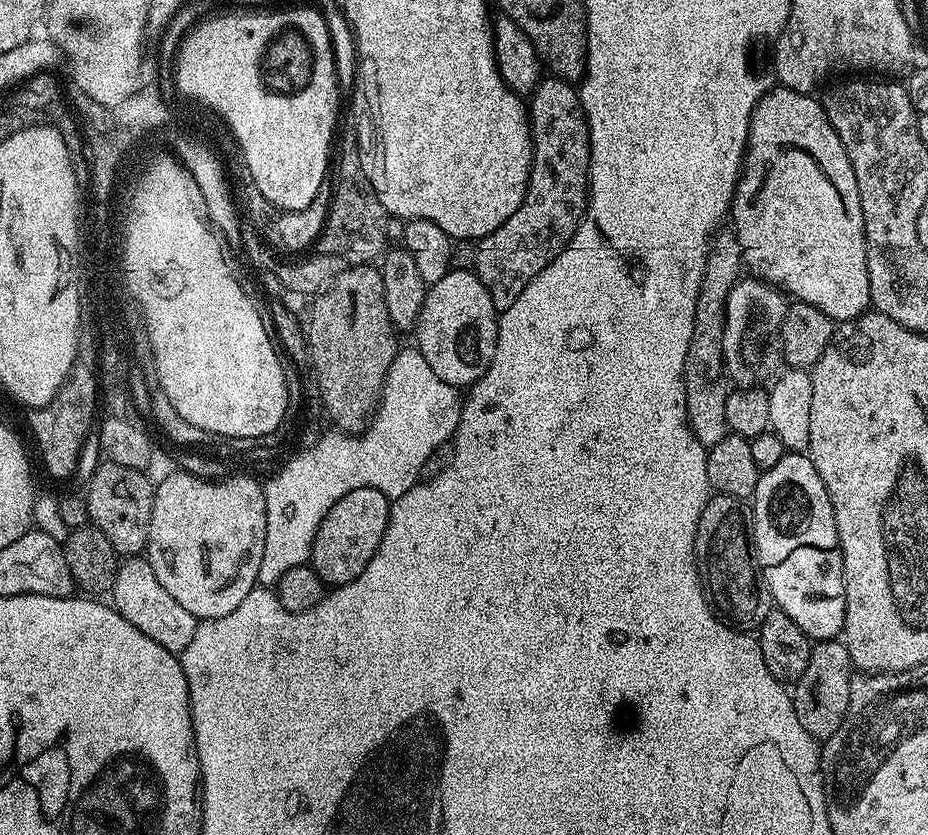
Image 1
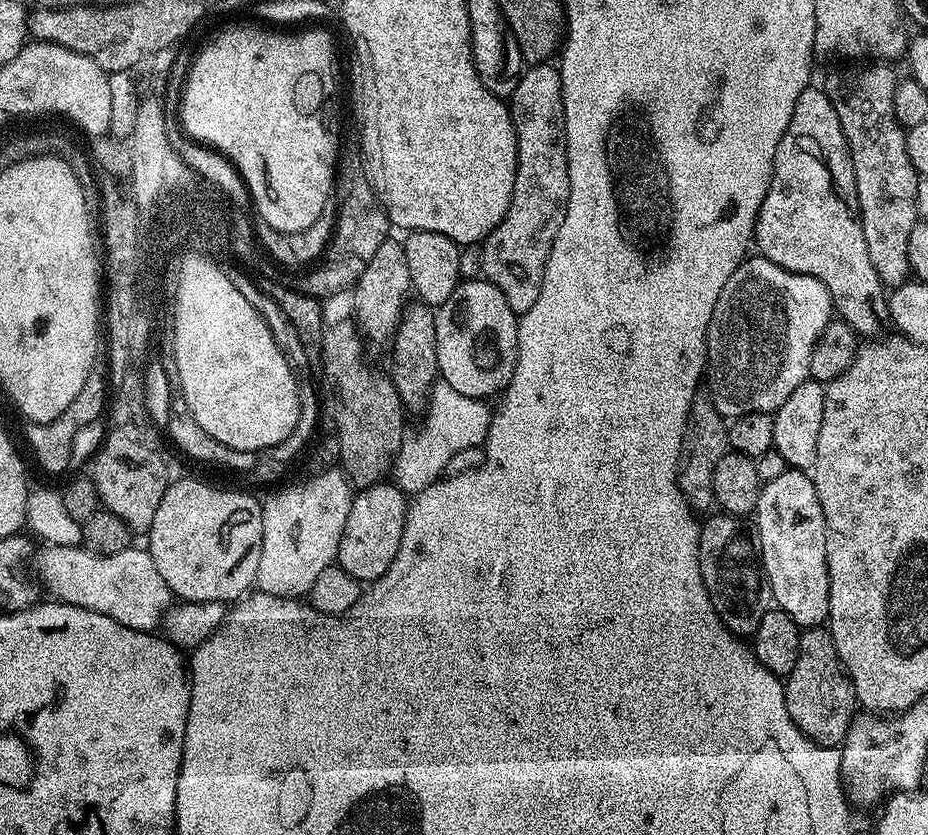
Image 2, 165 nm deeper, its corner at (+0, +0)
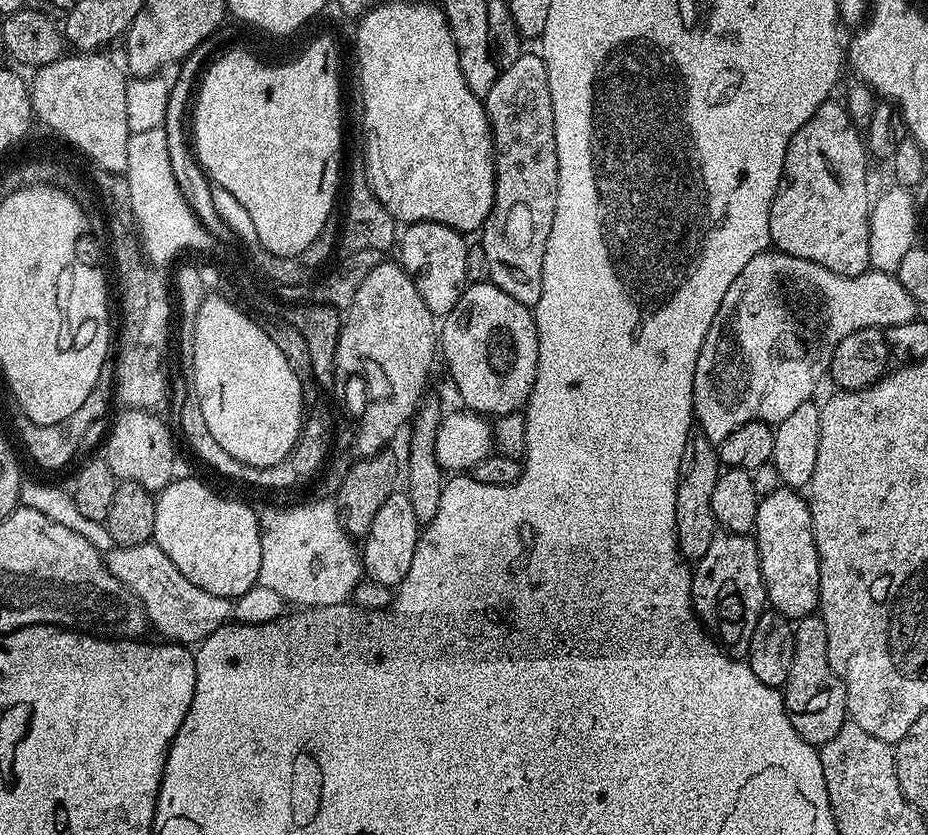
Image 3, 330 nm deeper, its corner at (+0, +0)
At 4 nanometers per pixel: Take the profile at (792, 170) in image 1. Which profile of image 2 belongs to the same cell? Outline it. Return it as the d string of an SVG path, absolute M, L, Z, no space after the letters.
M810 86L802 90L794 106L790 126L786 126L778 142L772 181L756 215L754 244L760 247L757 248L759 255L765 256L770 262L803 276L818 278L818 282L822 282L830 294L835 315L846 321L856 331L857 337L876 338L881 335L880 312L876 304L885 303L886 288L880 282L874 262L870 262L870 250L866 250L866 234L862 234L860 203L848 140L842 134L838 114L834 114L834 106L823 87Z

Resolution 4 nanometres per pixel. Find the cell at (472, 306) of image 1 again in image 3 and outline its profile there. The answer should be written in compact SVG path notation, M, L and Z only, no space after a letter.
M469 283L458 298L454 310L443 317L438 328L439 351L444 354L444 364L452 375L452 384L460 395L465 409L485 418L499 418L511 412L520 412L528 403L534 378L538 370L538 334L533 309L510 298L497 284Z

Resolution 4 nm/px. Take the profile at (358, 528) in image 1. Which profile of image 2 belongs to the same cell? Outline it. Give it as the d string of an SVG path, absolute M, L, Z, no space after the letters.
M381 482L359 489L353 495L350 514L342 530L342 538L338 542L335 559L338 567L361 582L382 578L382 574L390 570L390 562L394 562L398 554L408 506L409 501L405 493L401 492L395 483Z

